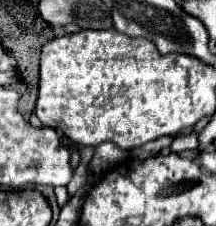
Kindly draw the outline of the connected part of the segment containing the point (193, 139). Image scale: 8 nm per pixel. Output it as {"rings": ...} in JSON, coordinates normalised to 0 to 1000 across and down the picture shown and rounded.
{"rings":[[[889,588],[889,597],[852,597],[852,606],[815,606],[806,633],[787,642],[787,659],[815,677],[815,668],[861,668],[861,659],[917,659],[917,597]]]}

